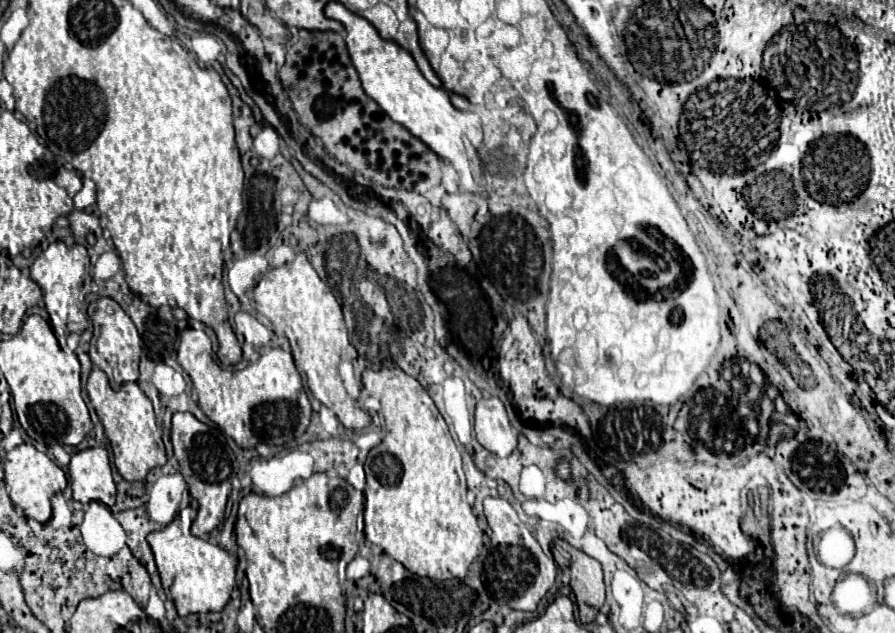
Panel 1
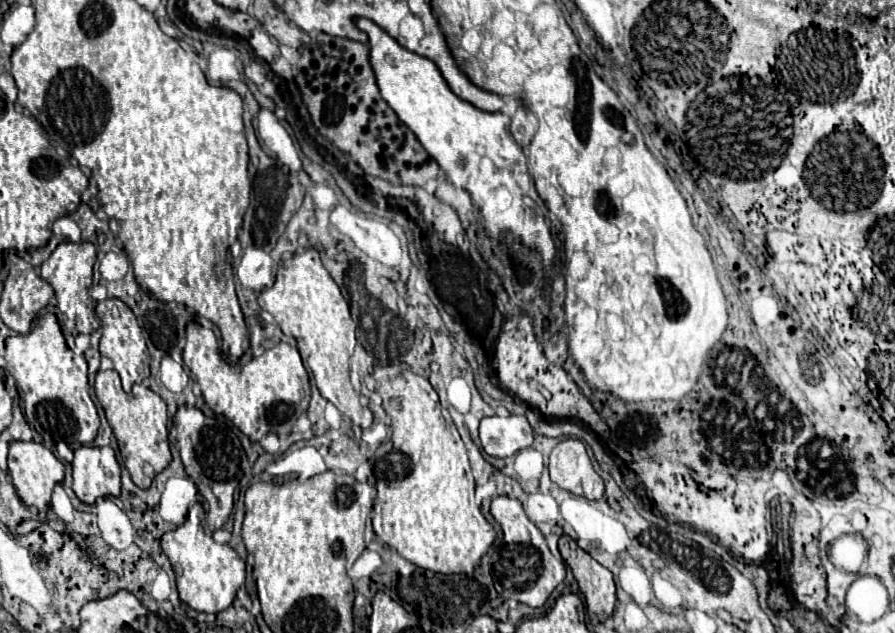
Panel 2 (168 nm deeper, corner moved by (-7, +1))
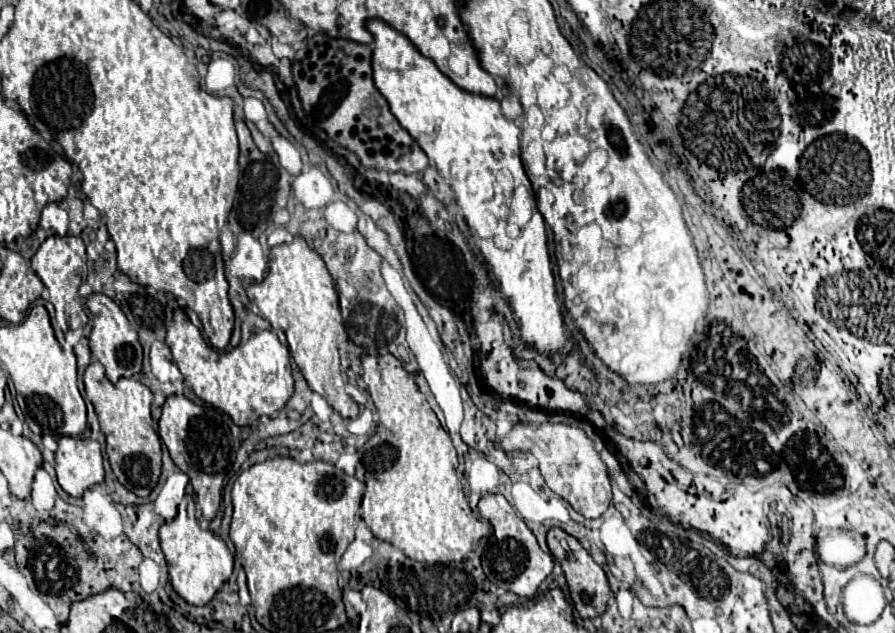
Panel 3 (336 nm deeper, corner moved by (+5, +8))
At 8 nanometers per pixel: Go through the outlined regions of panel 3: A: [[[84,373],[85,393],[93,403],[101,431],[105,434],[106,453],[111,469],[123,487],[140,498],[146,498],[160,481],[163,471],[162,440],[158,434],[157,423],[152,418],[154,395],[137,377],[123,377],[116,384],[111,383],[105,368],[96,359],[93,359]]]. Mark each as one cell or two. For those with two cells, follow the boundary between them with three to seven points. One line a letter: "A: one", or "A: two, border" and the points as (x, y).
A: one

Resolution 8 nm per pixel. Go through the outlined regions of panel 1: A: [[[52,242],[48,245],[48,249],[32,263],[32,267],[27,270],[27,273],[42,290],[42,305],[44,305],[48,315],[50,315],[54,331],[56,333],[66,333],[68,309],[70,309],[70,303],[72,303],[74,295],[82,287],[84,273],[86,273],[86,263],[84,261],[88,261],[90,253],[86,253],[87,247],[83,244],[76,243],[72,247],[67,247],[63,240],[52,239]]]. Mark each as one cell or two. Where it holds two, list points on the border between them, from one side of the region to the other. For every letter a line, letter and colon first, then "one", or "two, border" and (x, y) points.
A: one

